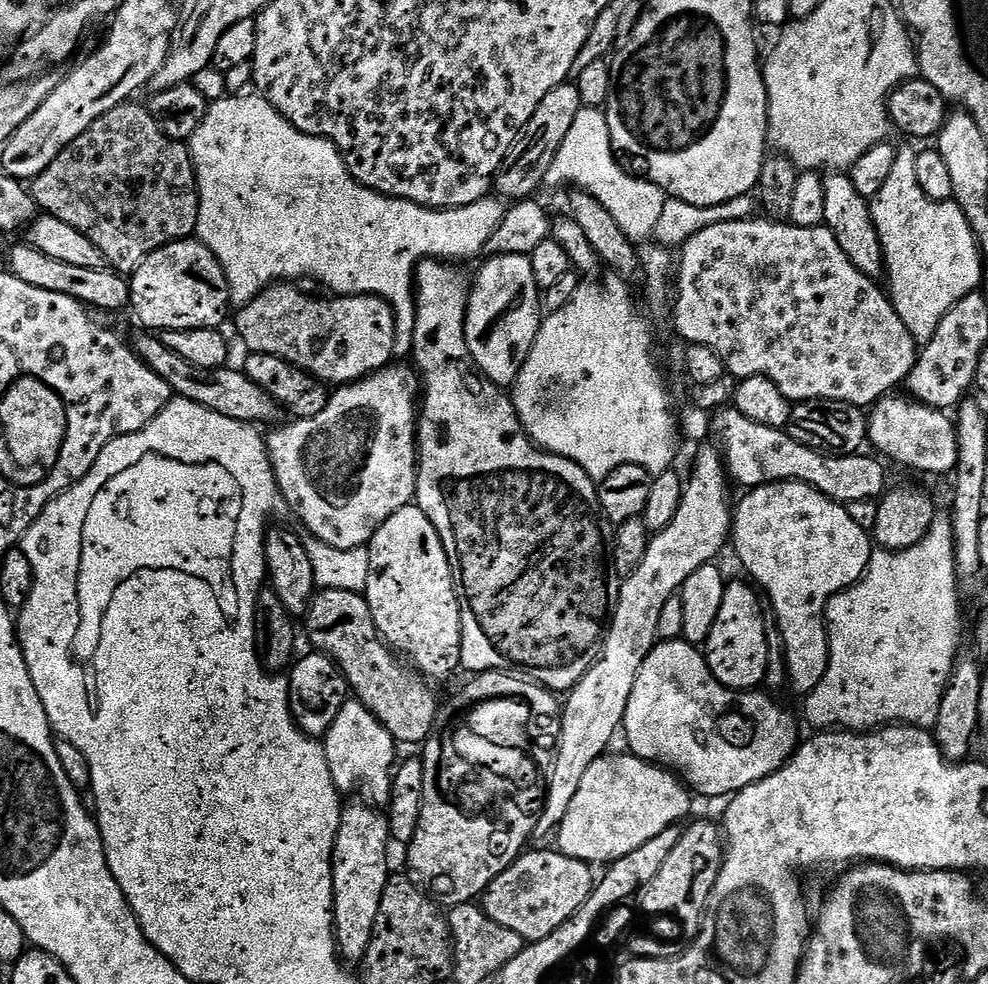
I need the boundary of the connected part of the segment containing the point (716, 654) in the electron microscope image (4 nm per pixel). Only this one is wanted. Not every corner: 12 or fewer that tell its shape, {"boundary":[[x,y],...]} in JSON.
{"boundary":[[725,583],[702,648],[729,690],[759,689],[767,670],[757,589]]}

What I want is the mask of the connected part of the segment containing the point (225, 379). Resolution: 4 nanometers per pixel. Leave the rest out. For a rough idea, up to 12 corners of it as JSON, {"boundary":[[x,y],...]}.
{"boundary":[[163,339],[134,350],[179,398],[235,421],[279,423],[283,409],[244,372],[192,367]]}

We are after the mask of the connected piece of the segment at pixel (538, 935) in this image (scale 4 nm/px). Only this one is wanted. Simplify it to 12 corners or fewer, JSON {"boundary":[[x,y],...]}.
{"boundary":[[525,850],[482,897],[526,942],[590,898],[593,869],[559,850]]}

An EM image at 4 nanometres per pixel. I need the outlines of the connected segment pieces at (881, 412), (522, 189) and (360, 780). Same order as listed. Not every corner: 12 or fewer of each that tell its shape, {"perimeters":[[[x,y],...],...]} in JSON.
{"perimeters":[[[884,398],[868,416],[881,457],[920,472],[956,467],[941,409]],[[575,83],[554,86],[494,177],[505,201],[535,197],[574,118]],[[355,698],[322,743],[337,792],[387,805],[398,745]]]}

